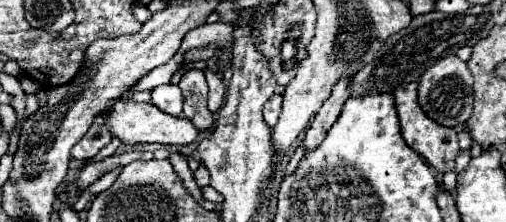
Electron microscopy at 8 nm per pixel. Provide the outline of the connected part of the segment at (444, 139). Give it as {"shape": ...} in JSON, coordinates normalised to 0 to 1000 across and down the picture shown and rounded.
{"shape":[[[824,365],[804,374],[804,383],[789,392],[785,410],[777,410],[777,455],[781,455],[785,518],[789,518],[796,626],[816,662],[816,680],[824,680],[828,698],[836,698],[840,725],[844,725],[864,779],[895,770],[895,752],[899,752],[899,707],[903,707],[903,689],[907,689],[903,599],[899,599],[899,581],[872,572],[868,554],[856,554],[852,536],[844,536],[844,518],[836,518],[832,482],[828,482],[828,464],[824,464],[824,446],[820,446],[820,410],[824,410]]]}

